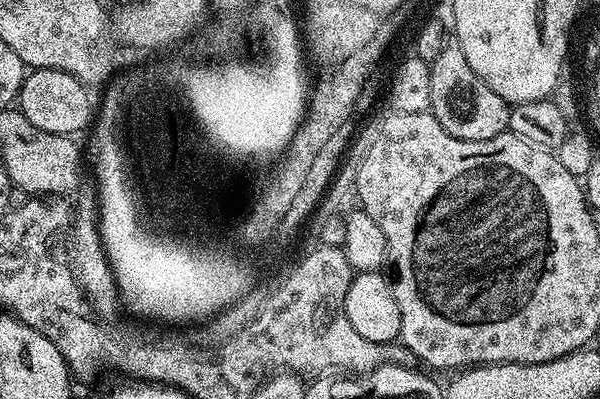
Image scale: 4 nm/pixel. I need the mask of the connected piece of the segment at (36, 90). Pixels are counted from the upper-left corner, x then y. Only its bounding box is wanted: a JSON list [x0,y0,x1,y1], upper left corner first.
[17,68,96,137]

